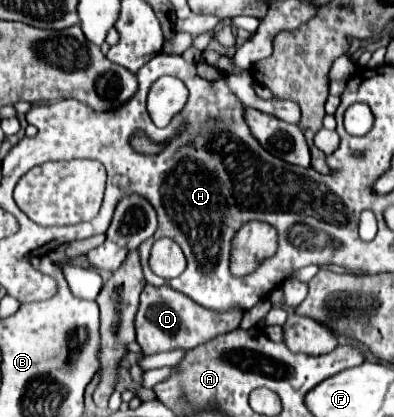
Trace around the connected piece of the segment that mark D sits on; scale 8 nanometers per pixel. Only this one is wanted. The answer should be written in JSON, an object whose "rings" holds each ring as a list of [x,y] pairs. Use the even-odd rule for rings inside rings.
{"rings":[[[150,284],[144,286],[140,294],[140,308],[136,314],[136,340],[142,348],[142,354],[156,354],[156,352],[168,352],[168,350],[190,350],[196,348],[212,336],[230,332],[232,328],[240,326],[240,320],[244,316],[244,308],[232,308],[230,312],[214,312],[200,304],[196,304],[192,298],[188,298],[182,292],[176,292],[168,284],[154,288]]]}

